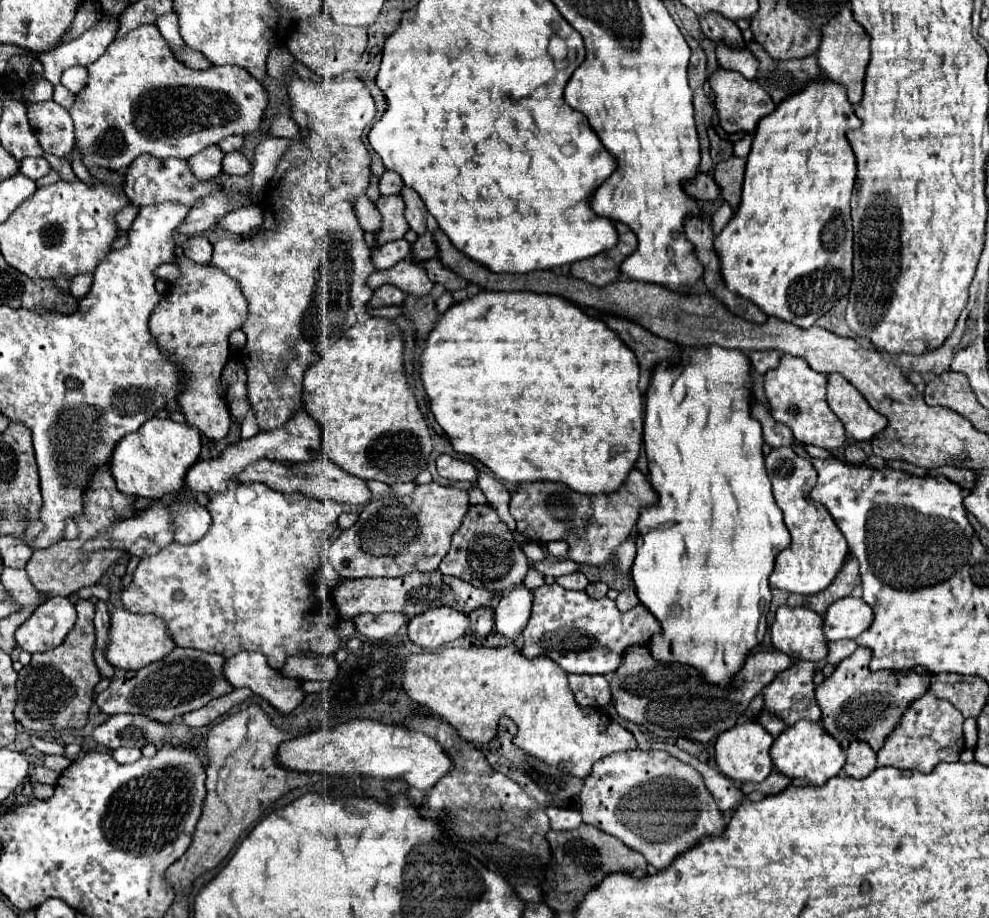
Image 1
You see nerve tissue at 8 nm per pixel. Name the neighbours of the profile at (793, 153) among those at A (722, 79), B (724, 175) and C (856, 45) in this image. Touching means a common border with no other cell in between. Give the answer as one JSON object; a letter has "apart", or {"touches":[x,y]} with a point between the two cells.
{"A":{"touches":[762,117]},"B":{"touches":[742,185]},"C":{"touches":[844,86]}}

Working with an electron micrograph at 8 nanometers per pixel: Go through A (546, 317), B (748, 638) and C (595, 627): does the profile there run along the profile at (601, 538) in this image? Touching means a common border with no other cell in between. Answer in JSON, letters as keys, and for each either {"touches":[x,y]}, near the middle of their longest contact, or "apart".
{"A":{"touches":[577,491]},"B":{"touches":[648,505]},"C":"apart"}

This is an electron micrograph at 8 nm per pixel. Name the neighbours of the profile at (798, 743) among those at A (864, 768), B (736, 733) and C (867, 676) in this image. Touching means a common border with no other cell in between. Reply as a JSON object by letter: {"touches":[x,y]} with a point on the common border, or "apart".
{"A":{"touches":[844,759]},"B":{"touches":[769,754]},"C":{"touches":[828,733]}}

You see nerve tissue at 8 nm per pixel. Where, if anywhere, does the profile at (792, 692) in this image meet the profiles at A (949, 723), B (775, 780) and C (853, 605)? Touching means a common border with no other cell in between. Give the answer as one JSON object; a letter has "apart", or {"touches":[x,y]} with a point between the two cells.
{"A":"apart","B":"apart","C":"apart"}

